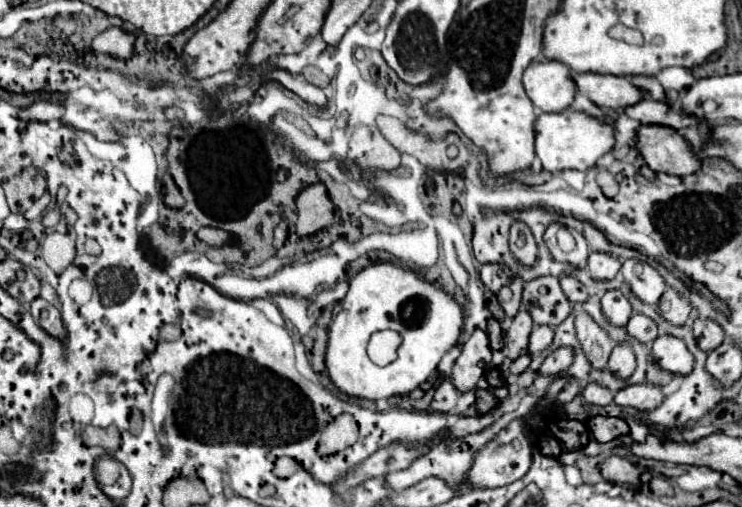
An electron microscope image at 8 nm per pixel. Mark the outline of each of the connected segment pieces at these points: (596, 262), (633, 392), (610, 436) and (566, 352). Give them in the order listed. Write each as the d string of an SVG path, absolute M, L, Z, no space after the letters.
M591 253L587 269L595 281L611 281L619 273L621 261L607 253Z
M627 385L615 395L615 405L633 407L637 411L651 411L661 405L661 389L653 389L653 385Z
M593 417L589 419L589 431L599 443L609 443L617 437L629 435L627 423L617 417Z
M559 349L543 361L543 365L539 367L539 373L559 377L571 367L571 363L573 363L573 351L571 349Z

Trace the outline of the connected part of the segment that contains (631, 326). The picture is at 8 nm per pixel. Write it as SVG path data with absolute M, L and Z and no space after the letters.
M635 313L629 319L625 329L627 329L627 335L631 335L639 343L651 343L657 337L657 325L649 317L645 317L641 313Z

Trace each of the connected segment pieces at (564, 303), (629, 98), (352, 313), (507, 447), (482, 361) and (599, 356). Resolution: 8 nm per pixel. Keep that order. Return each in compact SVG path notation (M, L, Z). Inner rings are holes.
M537 277L525 283L523 307L535 325L557 327L569 315L569 299L565 297L557 277Z
M581 73L573 75L573 81L577 91L587 95L599 107L623 109L625 105L635 105L643 99L643 91L633 87L627 77Z
M375 263L375 265L369 265L363 271L359 271L349 283L349 291L341 303L341 309L329 327L325 365L327 365L331 381L345 395L373 399L373 401L389 399L393 395L409 393L415 387L419 387L423 381L427 381L427 377L437 369L437 363L441 361L441 357L457 343L461 327L463 327L463 309L441 287L425 281L423 277L419 277L413 271L403 269L399 265ZM381 329L395 329L403 337L403 345L399 347L399 357L393 363L389 363L387 367L375 365L367 357L367 351L365 351L369 337Z
M527 417L511 421L493 441L489 441L475 455L475 463L473 463L471 471L469 471L469 485L471 487L501 487L501 485L509 485L509 483L521 479L529 471L535 447L531 443L531 439L527 439L525 425L527 425Z
M475 329L475 333L463 345L459 359L453 365L453 375L451 375L453 385L459 391L475 389L475 383L479 381L479 377L483 377L489 363L491 363L491 347L487 333Z
M581 313L575 319L575 329L577 329L577 339L579 339L583 353L585 353L587 361L591 363L591 367L605 369L609 355L613 351L613 343L609 339L609 335L587 313Z

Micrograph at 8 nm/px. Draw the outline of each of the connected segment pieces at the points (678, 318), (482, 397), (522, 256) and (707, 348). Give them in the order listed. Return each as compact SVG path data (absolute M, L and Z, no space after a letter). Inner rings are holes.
M667 289L659 301L659 311L657 311L665 321L669 321L671 325L685 325L689 321L691 315L691 305L677 295L673 289Z
M477 389L475 391L475 395L477 395L477 401L475 401L475 405L477 405L477 413L479 415L485 415L485 413L489 413L491 409L495 409L497 407L497 399L495 399L495 395L491 393L491 391L487 391L487 389Z
M513 225L511 229L511 253L513 257L523 265L523 267L531 267L537 261L537 245L533 241L533 233L529 233L527 225Z
M695 319L693 321L693 337L697 339L697 345L699 345L701 351L711 353L711 351L715 351L723 343L725 333L723 333L723 329L715 321Z

